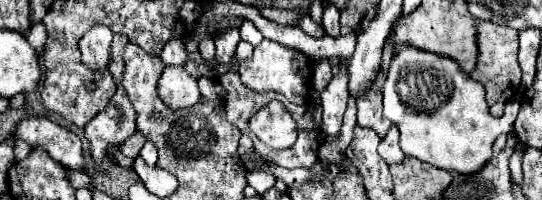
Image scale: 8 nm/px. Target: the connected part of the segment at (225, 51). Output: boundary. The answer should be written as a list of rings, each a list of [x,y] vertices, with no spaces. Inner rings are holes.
[[[225,28],[221,34],[215,36],[215,48],[217,48],[217,62],[219,64],[231,64],[233,52],[239,44],[239,28]]]

